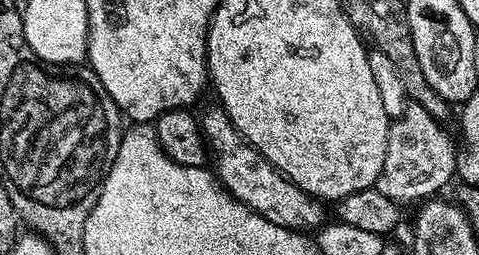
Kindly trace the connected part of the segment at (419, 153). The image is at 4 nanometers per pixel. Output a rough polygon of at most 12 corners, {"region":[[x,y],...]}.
{"region":[[409,103],[389,126],[379,188],[424,202],[457,172],[444,124]]}

